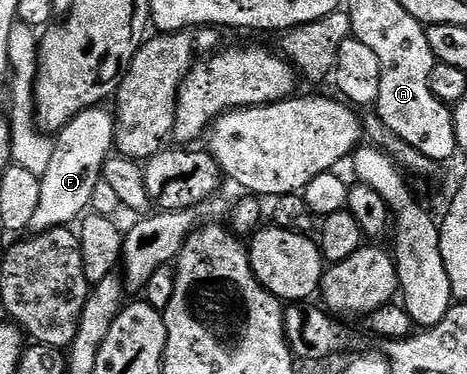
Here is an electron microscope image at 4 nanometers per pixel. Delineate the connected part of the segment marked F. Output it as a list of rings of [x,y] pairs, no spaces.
[[[107,107],[81,111],[81,115],[74,117],[64,129],[59,130],[54,142],[53,159],[49,159],[49,168],[41,179],[37,211],[33,214],[29,228],[32,234],[43,233],[47,229],[59,226],[70,226],[73,223],[70,221],[78,222],[90,210],[93,191],[103,175],[103,164],[107,162],[108,157],[112,156],[115,149],[114,112]]]

